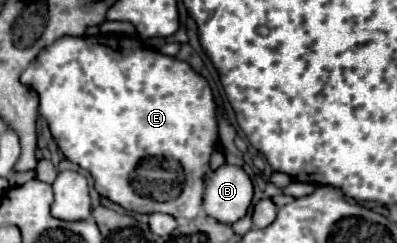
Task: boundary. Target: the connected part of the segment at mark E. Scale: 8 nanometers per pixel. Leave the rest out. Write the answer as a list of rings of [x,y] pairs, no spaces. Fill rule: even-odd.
[[[68,36],[44,48],[38,62],[32,62],[22,74],[22,82],[30,84],[40,94],[38,112],[48,120],[50,132],[64,158],[92,174],[94,188],[100,196],[120,204],[124,210],[146,214],[166,212],[174,218],[194,218],[202,210],[202,180],[208,172],[208,160],[218,140],[218,122],[208,82],[186,62],[144,48],[138,36]],[[152,186],[174,188],[174,194],[168,190],[152,190]]]

